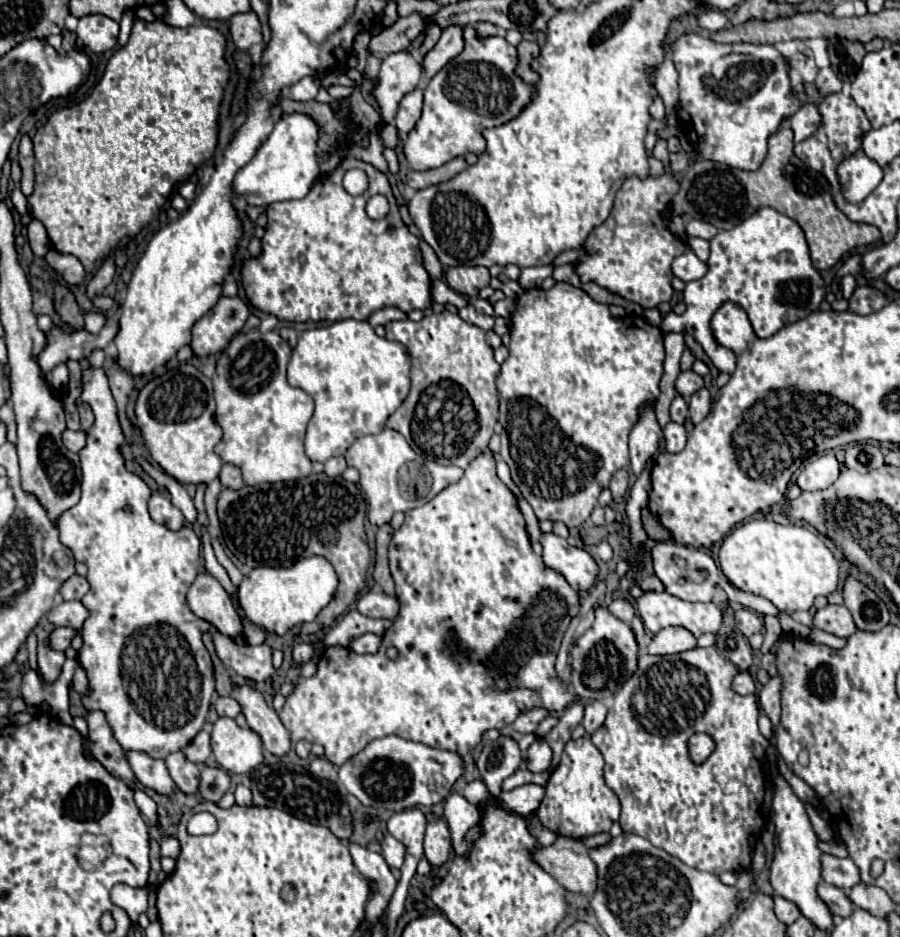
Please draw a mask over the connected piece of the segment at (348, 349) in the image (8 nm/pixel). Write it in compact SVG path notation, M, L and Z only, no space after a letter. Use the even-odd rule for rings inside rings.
M340 320L330 326L302 332L288 364L288 384L302 388L314 400L314 414L308 422L304 446L310 460L326 462L332 456L346 454L356 438L380 434L386 428L388 416L404 402L410 392L410 354L400 342L376 336L368 322Z

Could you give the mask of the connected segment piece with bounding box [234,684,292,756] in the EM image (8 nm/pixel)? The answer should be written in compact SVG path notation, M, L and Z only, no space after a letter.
M240 684L234 690L234 698L242 706L242 714L246 716L248 726L262 738L264 750L274 756L286 756L292 750L290 734L280 722L276 710L266 704L262 694L246 684Z

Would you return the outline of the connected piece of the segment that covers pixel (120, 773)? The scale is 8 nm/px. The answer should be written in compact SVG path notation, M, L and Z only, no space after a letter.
M90 712L88 718L88 740L92 756L116 778L124 782L134 782L134 772L124 756L122 746L112 736L112 730L102 712Z

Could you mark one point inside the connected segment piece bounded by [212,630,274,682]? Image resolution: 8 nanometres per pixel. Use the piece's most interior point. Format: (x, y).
(253, 662)

